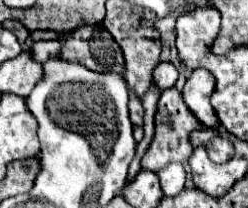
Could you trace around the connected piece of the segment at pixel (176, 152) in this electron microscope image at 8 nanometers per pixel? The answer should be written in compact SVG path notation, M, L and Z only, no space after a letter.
M165 89L161 93L161 99L159 99L159 105L157 105L157 115L155 115L155 137L153 137L153 143L151 147L147 149L141 165L151 169L151 171L157 171L157 167L165 167L165 163L171 163L171 161L179 161L179 163L187 163L189 159L189 153L191 153L191 143L189 143L189 133L193 129L197 129L201 125L197 125L193 113L185 107L183 103L183 97L177 89Z

